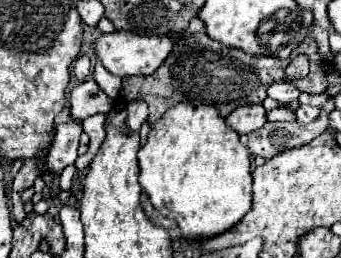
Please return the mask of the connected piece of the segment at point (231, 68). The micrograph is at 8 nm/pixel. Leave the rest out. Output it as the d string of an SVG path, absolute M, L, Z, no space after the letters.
M206 33L196 35L180 35L174 51L168 59L160 65L154 75L148 77L132 77L132 85L124 83L120 97L128 103L132 99L144 99L150 107L150 125L154 125L168 107L176 105L178 101L202 101L202 103L216 103L216 109L222 117L230 115L240 105L262 103L266 99L266 89L274 81L286 79L286 63L290 59L276 59L264 55L248 55L240 49L226 47Z

